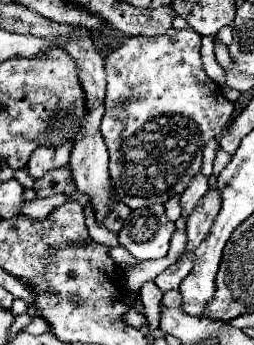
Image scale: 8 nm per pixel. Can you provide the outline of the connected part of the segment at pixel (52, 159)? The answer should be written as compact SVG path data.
M63 143L63 147L37 147L37 151L33 151L33 155L27 163L31 177L39 179L41 175L45 175L51 169L65 167L69 163L71 147L73 147L73 143Z

